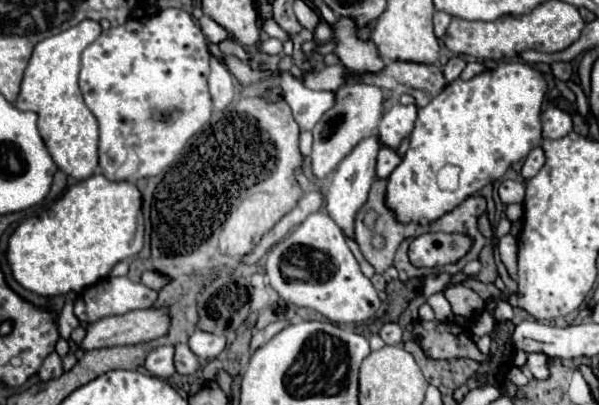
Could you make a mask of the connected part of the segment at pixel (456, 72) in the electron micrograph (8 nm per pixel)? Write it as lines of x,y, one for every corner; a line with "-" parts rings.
458,56
450,58
448,64
444,66
444,78
446,78
448,82
454,82
454,80
460,76
460,72
464,70
464,66
466,66
466,62
464,62
462,58
458,58

